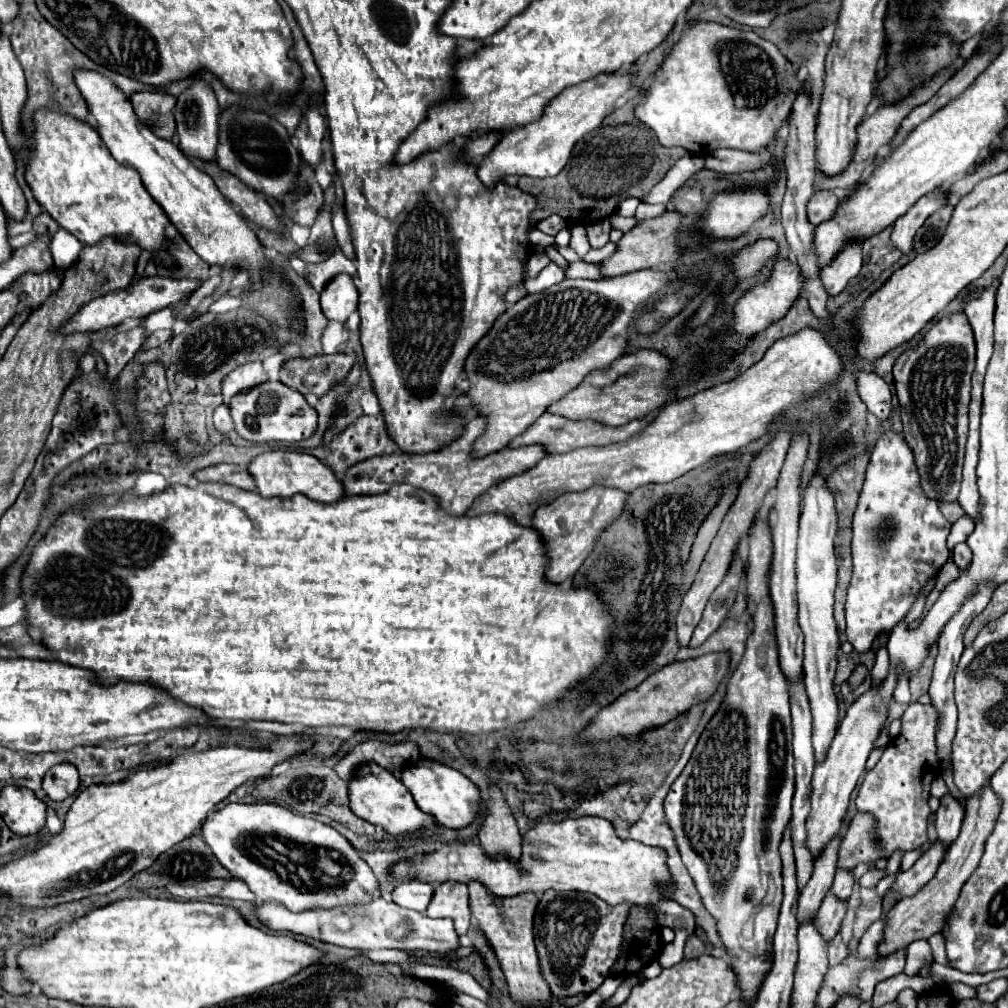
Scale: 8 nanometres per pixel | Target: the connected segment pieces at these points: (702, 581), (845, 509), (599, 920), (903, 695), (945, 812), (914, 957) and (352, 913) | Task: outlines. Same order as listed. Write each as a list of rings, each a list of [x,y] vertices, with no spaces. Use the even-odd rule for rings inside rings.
[[[781,430],[781,432],[769,442],[769,446],[763,448],[763,452],[757,456],[757,460],[753,460],[753,468],[749,468],[749,480],[741,484],[739,494],[737,494],[737,500],[735,500],[733,506],[729,508],[729,512],[727,512],[727,516],[725,516],[725,520],[723,520],[723,524],[721,524],[721,528],[719,528],[715,540],[711,542],[711,546],[709,546],[709,550],[707,550],[707,554],[705,554],[705,560],[703,560],[703,564],[701,564],[697,576],[695,576],[693,586],[689,588],[689,592],[687,592],[685,598],[683,598],[683,606],[681,606],[679,614],[677,614],[677,638],[679,638],[679,644],[681,644],[681,646],[687,646],[687,644],[689,644],[691,634],[693,634],[695,626],[697,626],[699,620],[701,620],[701,614],[703,614],[703,608],[705,608],[709,596],[713,594],[713,590],[715,590],[715,588],[723,582],[723,578],[727,576],[727,572],[729,572],[729,568],[731,568],[731,562],[733,562],[733,556],[735,556],[735,552],[737,552],[739,542],[741,542],[743,538],[749,536],[749,530],[751,530],[751,526],[753,526],[753,522],[755,522],[755,518],[757,518],[757,514],[759,514],[759,510],[761,510],[761,506],[763,506],[765,494],[767,494],[769,490],[775,488],[777,478],[779,478],[779,472],[781,472],[781,468],[783,468],[785,456],[787,456],[787,450],[789,450],[789,442],[791,442],[789,432],[787,432],[787,430]]]
[[[857,456],[857,460],[851,460],[849,464],[843,464],[841,468],[837,468],[837,472],[833,472],[833,476],[829,476],[829,492],[835,498],[835,508],[837,508],[837,516],[839,516],[839,528],[837,528],[837,540],[835,540],[835,552],[837,552],[837,562],[839,562],[839,580],[837,580],[837,590],[835,590],[835,622],[837,622],[837,630],[843,632],[845,628],[845,614],[843,614],[843,602],[845,602],[845,592],[851,580],[851,518],[853,518],[853,508],[857,504],[857,496],[861,492],[863,480],[865,480],[865,470],[869,464],[869,456]]]
[[[547,890],[535,910],[535,946],[539,952],[539,964],[543,978],[547,980],[551,992],[563,1000],[565,996],[575,996],[581,992],[591,994],[601,986],[601,982],[611,974],[611,966],[619,956],[621,932],[627,912],[617,912],[617,908],[607,906],[597,896],[581,892],[555,892]]]
[[[895,668],[897,670],[897,675],[899,676],[897,688],[893,694],[893,698],[898,703],[907,703],[911,701],[911,693],[909,690],[908,677],[903,668]]]
[[[947,792],[947,794],[941,798],[939,810],[935,812],[935,816],[937,816],[935,826],[937,826],[939,840],[945,840],[947,846],[957,838],[957,832],[961,830],[963,814],[965,814],[965,806]]]
[[[917,940],[917,942],[911,942],[907,946],[907,964],[905,964],[905,974],[909,976],[915,976],[917,970],[931,962],[933,956],[931,956],[931,946],[927,940]]]
[[[237,802],[227,804],[223,810],[205,820],[201,832],[217,860],[233,876],[243,880],[261,902],[277,902],[259,904],[257,908],[257,916],[271,930],[287,930],[357,950],[395,948],[403,952],[423,950],[449,956],[459,948],[459,936],[453,928],[453,920],[435,920],[421,912],[399,908],[383,898],[375,898],[379,882],[369,864],[345,836],[315,818],[293,814],[273,802]]]

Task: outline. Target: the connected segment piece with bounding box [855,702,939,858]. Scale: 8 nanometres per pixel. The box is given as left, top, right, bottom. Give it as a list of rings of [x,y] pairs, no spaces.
[[[919,702],[909,704],[901,718],[901,734],[889,744],[875,768],[863,778],[855,804],[861,812],[871,812],[879,822],[879,840],[889,858],[895,848],[913,850],[927,842],[927,816],[929,816],[929,788],[939,772],[927,772],[927,768],[937,768],[935,756],[935,724],[937,716],[933,706],[923,706]]]

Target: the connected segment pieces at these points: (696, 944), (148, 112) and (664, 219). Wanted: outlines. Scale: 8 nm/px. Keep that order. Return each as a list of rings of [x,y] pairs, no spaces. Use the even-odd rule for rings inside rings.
[[[691,936],[687,942],[685,942],[685,960],[695,960],[699,958],[701,954],[705,952],[705,944],[701,944],[701,940],[697,936]]]
[[[135,92],[131,104],[141,122],[145,122],[159,138],[171,140],[175,134],[175,98],[161,92]]]
[[[667,210],[663,216],[653,218],[653,220],[643,220],[633,230],[625,232],[623,238],[617,242],[617,252],[611,258],[601,262],[603,274],[619,276],[619,274],[635,272],[635,270],[645,270],[645,268],[653,268],[653,270],[671,268],[681,256],[681,248],[677,244],[677,232],[679,232],[681,220],[683,220],[681,212]]]

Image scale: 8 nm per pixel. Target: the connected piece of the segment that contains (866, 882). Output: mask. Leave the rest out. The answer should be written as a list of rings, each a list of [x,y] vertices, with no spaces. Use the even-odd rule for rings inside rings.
[[[876,868],[868,870],[860,879],[859,884],[862,887],[872,888],[875,887],[879,880],[886,876],[886,870],[878,870]]]

